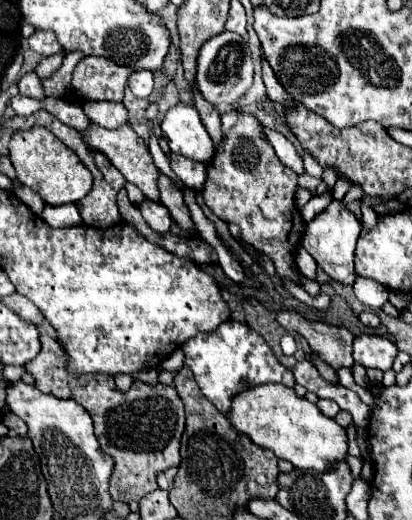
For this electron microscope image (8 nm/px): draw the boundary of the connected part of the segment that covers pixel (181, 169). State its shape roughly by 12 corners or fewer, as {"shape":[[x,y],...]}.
{"shape":[[171,153],[170,168],[188,187],[202,190],[206,166]]}

